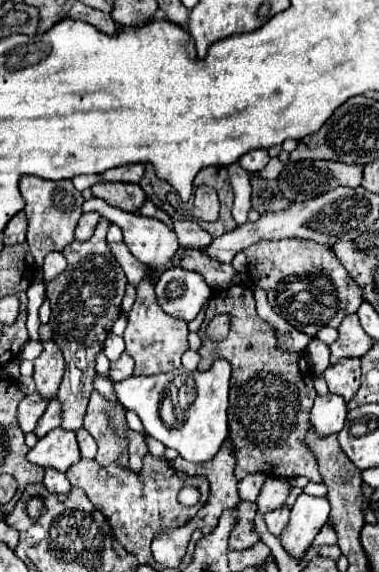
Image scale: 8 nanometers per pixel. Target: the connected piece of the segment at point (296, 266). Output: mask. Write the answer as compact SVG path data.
M263 239L247 247L245 255L247 255L247 271L253 275L253 281L267 293L273 311L283 315L287 323L291 323L293 327L297 327L299 331L311 337L315 337L315 333L321 327L339 327L339 323L347 315L355 313L359 309L359 303L363 301L361 287L347 273L341 261L329 251L327 245L319 245L315 241L305 241L305 239L279 239L279 241Z

